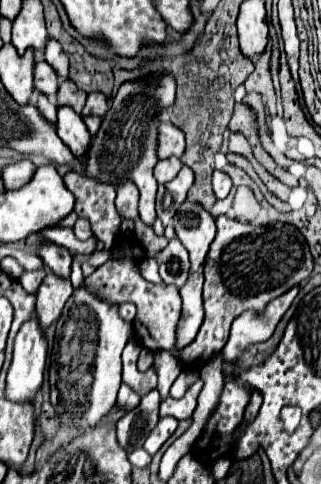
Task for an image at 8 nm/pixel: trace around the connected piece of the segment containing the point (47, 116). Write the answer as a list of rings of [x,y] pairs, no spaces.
[[[38,94],[38,96],[36,96],[36,108],[38,108],[40,116],[42,116],[46,122],[50,122],[52,126],[56,126],[56,106],[54,106],[48,98],[44,98],[44,94]]]

